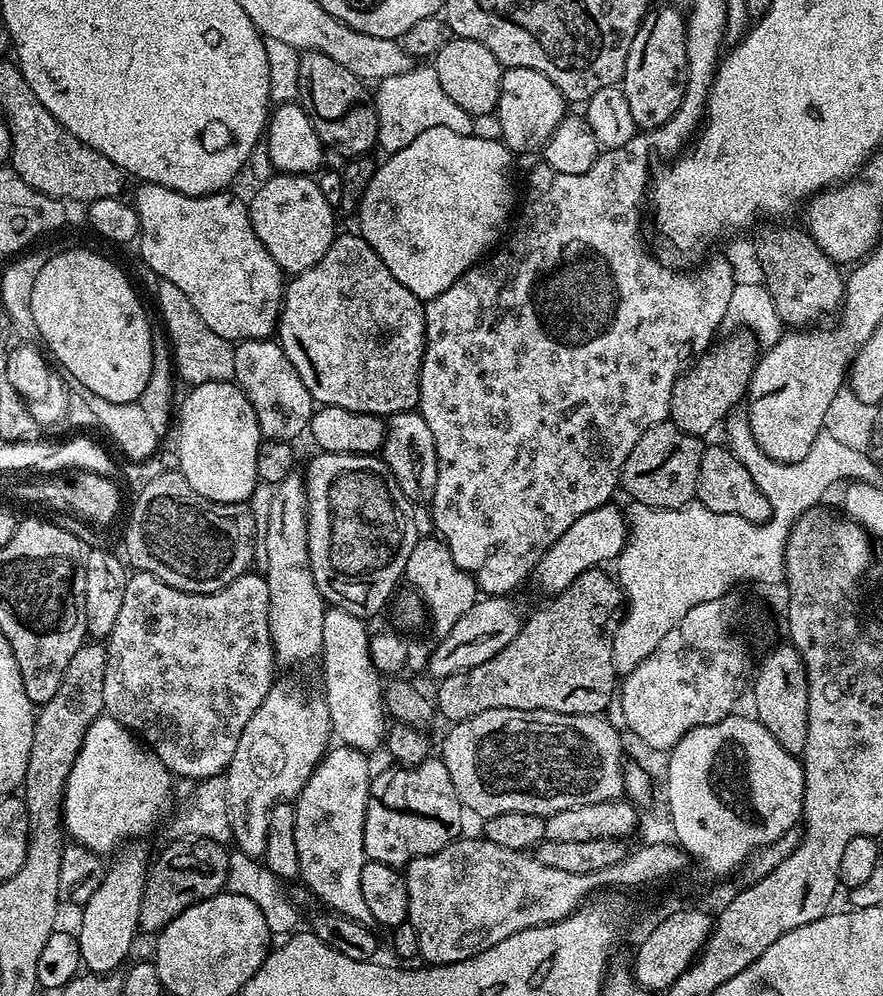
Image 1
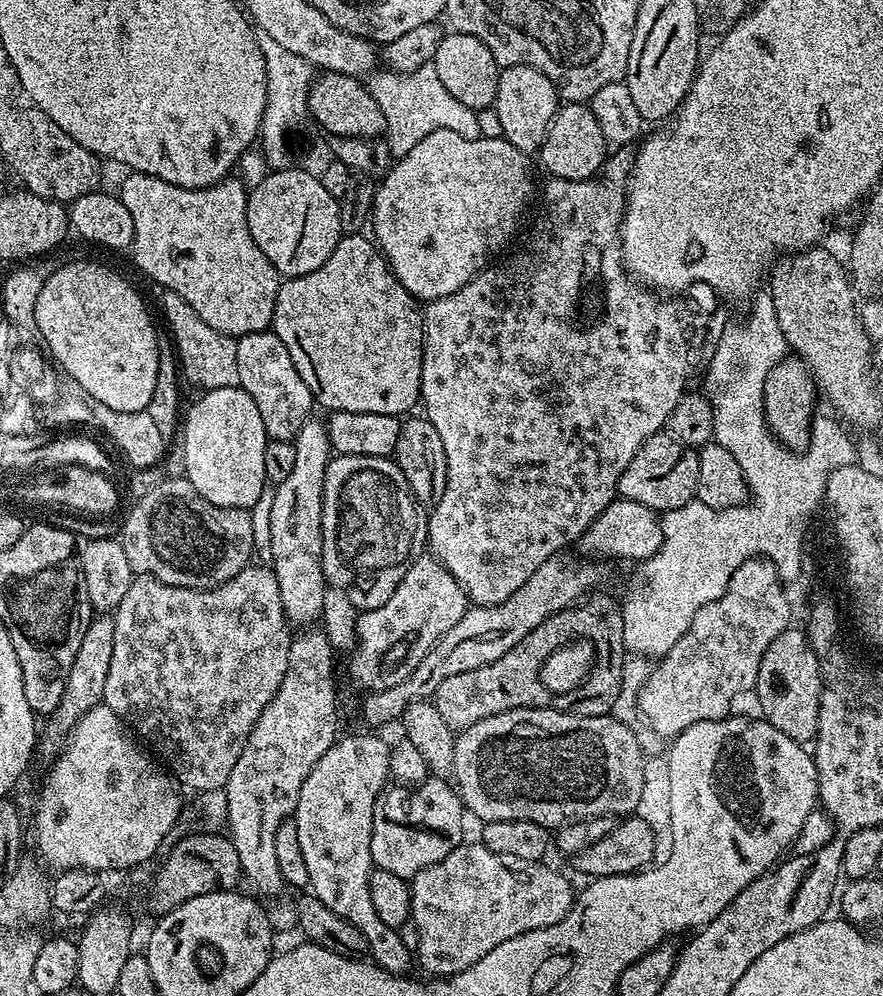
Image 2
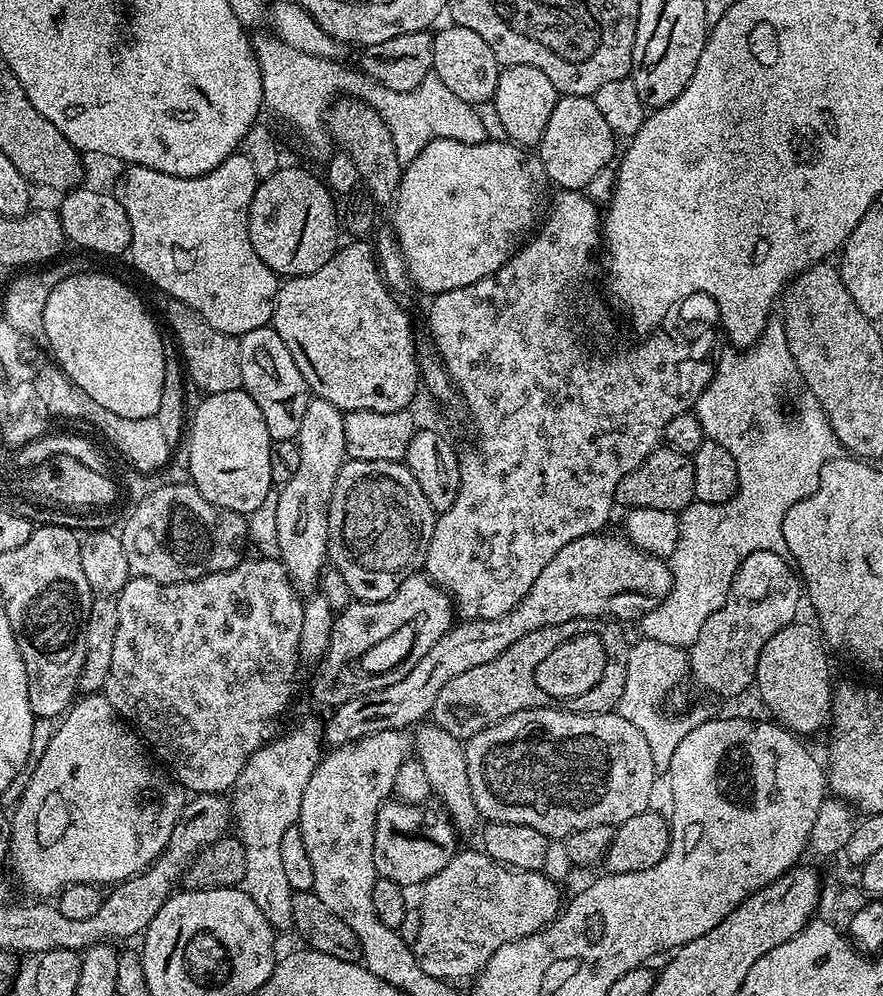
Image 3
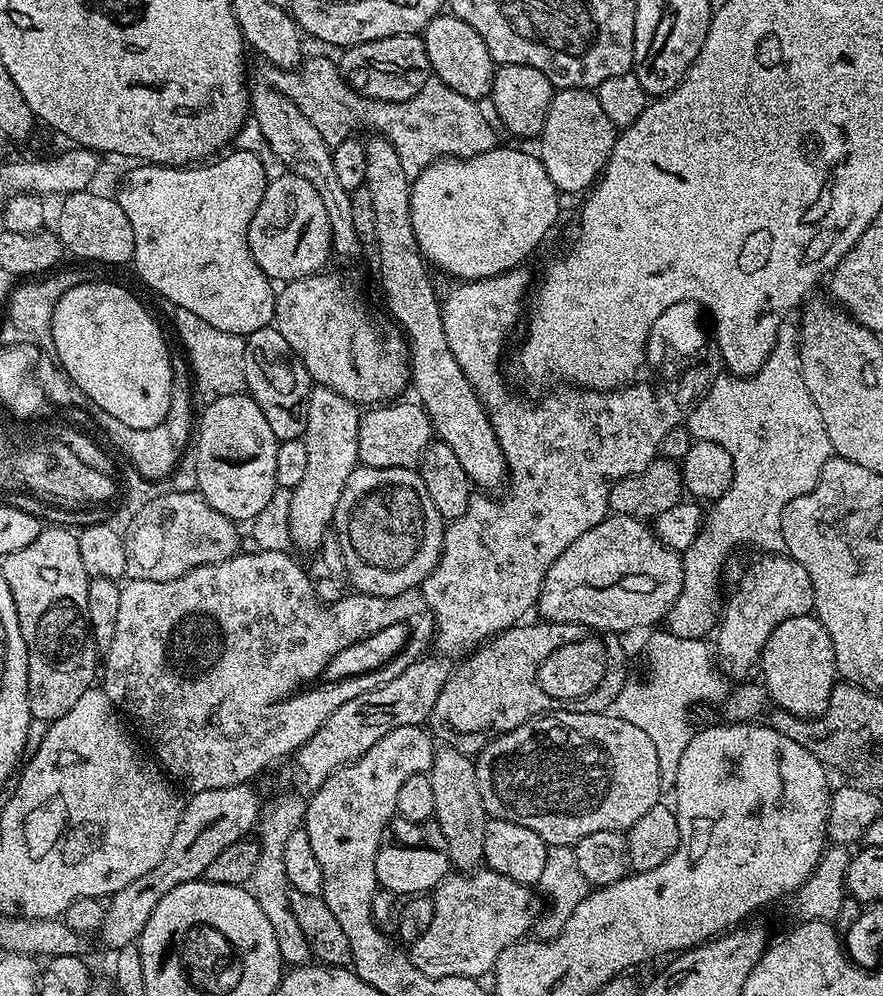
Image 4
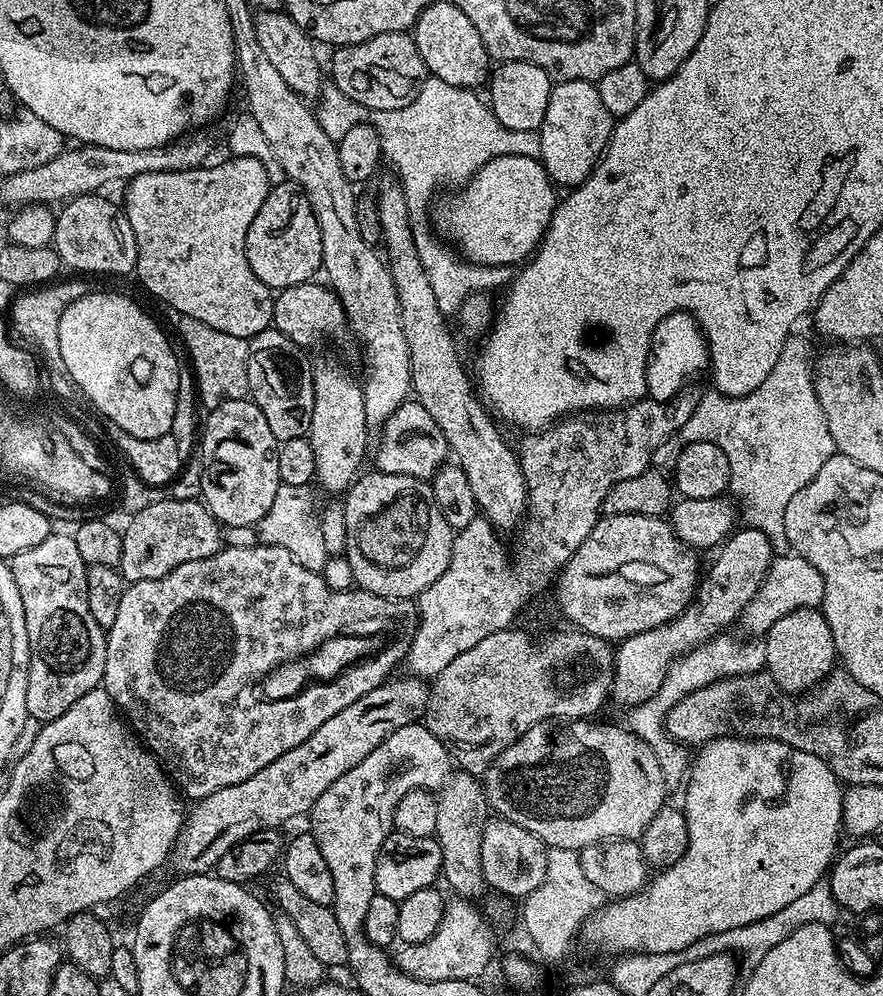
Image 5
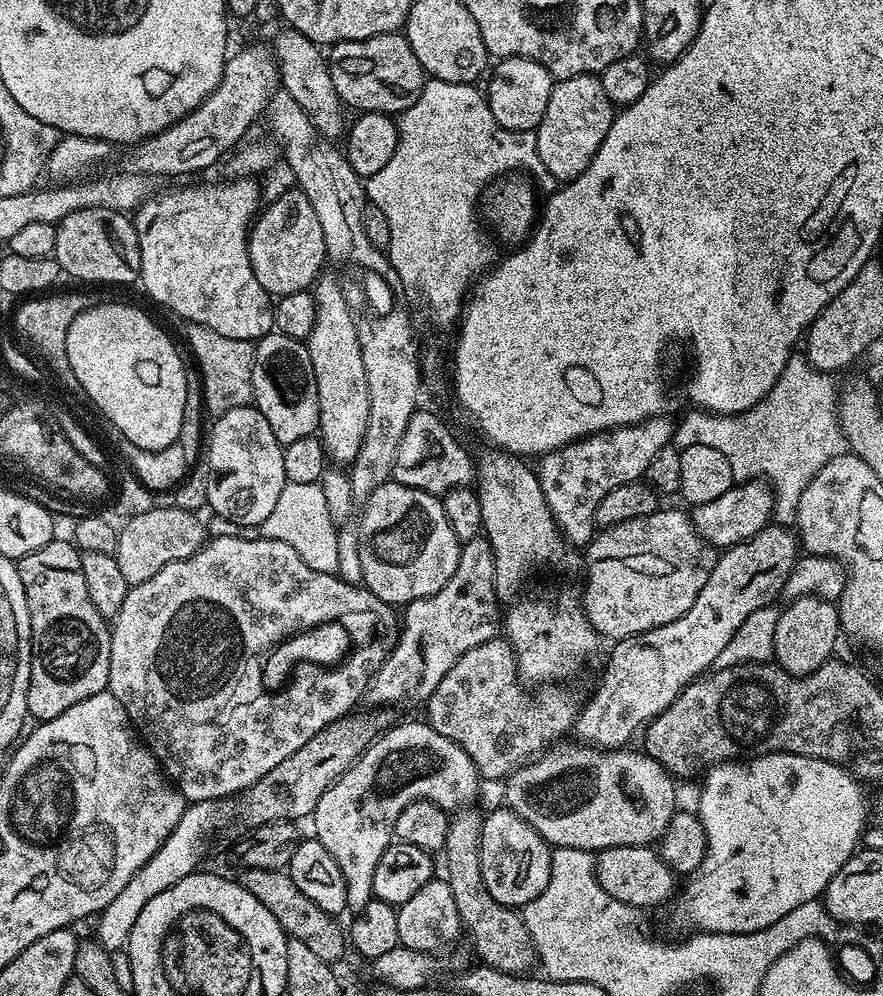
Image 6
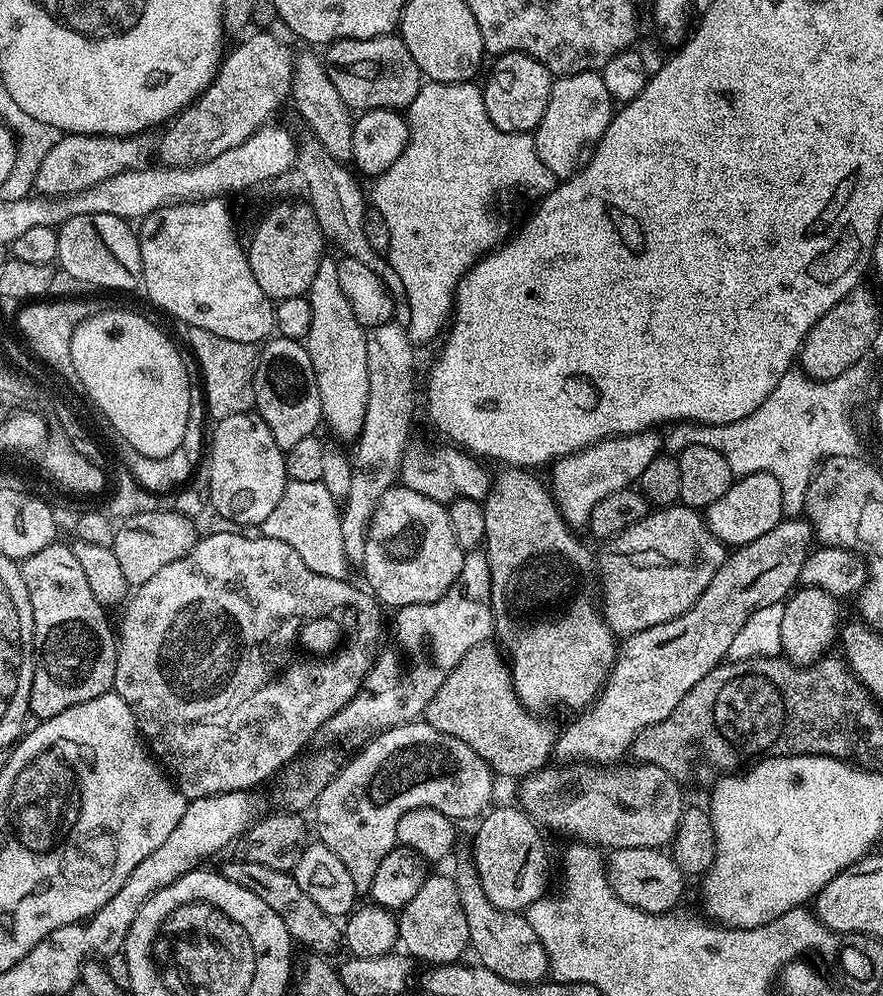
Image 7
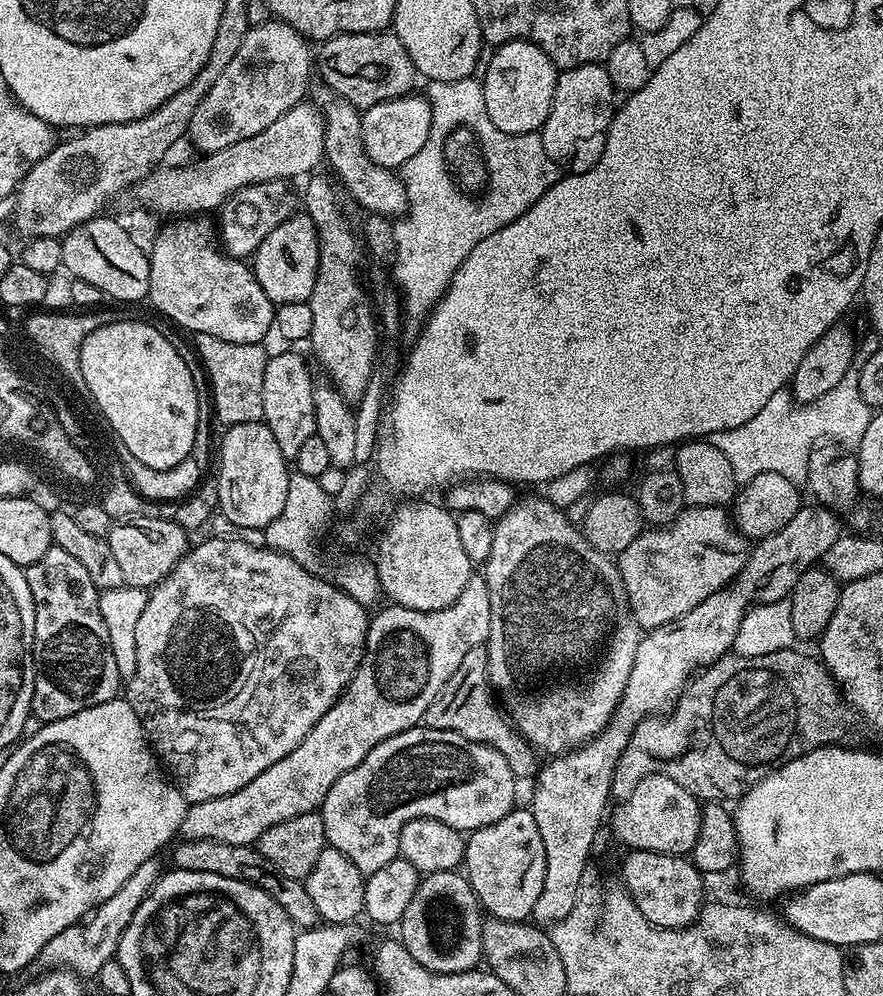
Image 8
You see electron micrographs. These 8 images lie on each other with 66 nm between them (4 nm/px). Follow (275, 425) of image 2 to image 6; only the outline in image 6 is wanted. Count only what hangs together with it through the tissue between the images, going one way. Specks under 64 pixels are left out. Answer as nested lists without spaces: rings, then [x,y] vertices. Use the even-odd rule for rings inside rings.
[[[279,330],[255,341],[256,357],[252,363],[252,399],[254,407],[270,422],[274,438],[280,445],[298,442],[298,438],[317,435],[320,426],[318,386],[314,366],[310,362],[308,346],[304,340],[286,336]]]

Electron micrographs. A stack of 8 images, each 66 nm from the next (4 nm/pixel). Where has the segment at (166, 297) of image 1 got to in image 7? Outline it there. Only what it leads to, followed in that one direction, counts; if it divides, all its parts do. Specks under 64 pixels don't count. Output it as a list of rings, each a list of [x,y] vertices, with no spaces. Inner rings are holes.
[[[188,328],[188,344],[200,363],[200,376],[204,379],[202,391],[206,412],[213,421],[219,422],[234,414],[251,412],[256,407],[256,361],[258,348],[246,342],[230,342],[230,338],[218,338],[210,330]]]

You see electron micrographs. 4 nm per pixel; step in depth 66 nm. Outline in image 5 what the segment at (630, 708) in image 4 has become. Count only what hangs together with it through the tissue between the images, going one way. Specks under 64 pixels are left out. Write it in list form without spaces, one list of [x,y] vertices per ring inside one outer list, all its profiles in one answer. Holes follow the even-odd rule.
[[[732,634],[713,636],[707,643],[700,644],[692,651],[685,652],[683,656],[672,661],[668,665],[668,673],[665,674],[658,691],[629,711],[632,713],[626,721],[627,727],[639,740],[646,741],[650,750],[654,750],[654,758],[658,758],[658,766],[662,766],[662,778],[669,789],[676,787],[679,789],[685,783],[690,771],[690,752],[685,745],[668,735],[666,731],[668,711],[686,694],[694,690],[702,690],[714,682],[723,680],[726,676],[741,676],[751,672],[765,671],[766,646],[763,639],[744,638],[748,640],[740,641],[728,635]]]

